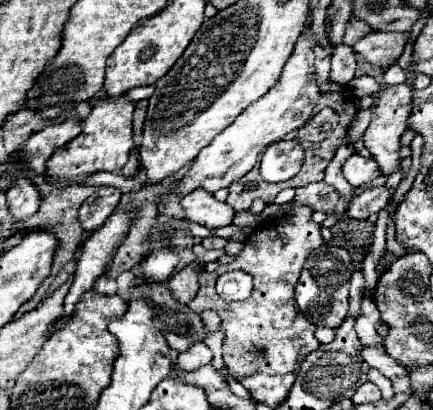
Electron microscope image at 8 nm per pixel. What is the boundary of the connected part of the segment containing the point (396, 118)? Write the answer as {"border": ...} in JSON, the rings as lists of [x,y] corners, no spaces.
{"border":[[[406,83],[386,87],[378,95],[374,95],[372,113],[374,113],[372,123],[364,133],[364,145],[372,153],[374,161],[380,165],[382,175],[392,175],[392,173],[400,171],[400,163],[402,163],[402,157],[398,155],[398,151],[402,147],[400,137],[408,129],[408,119],[412,113],[412,87],[408,87]]]}

